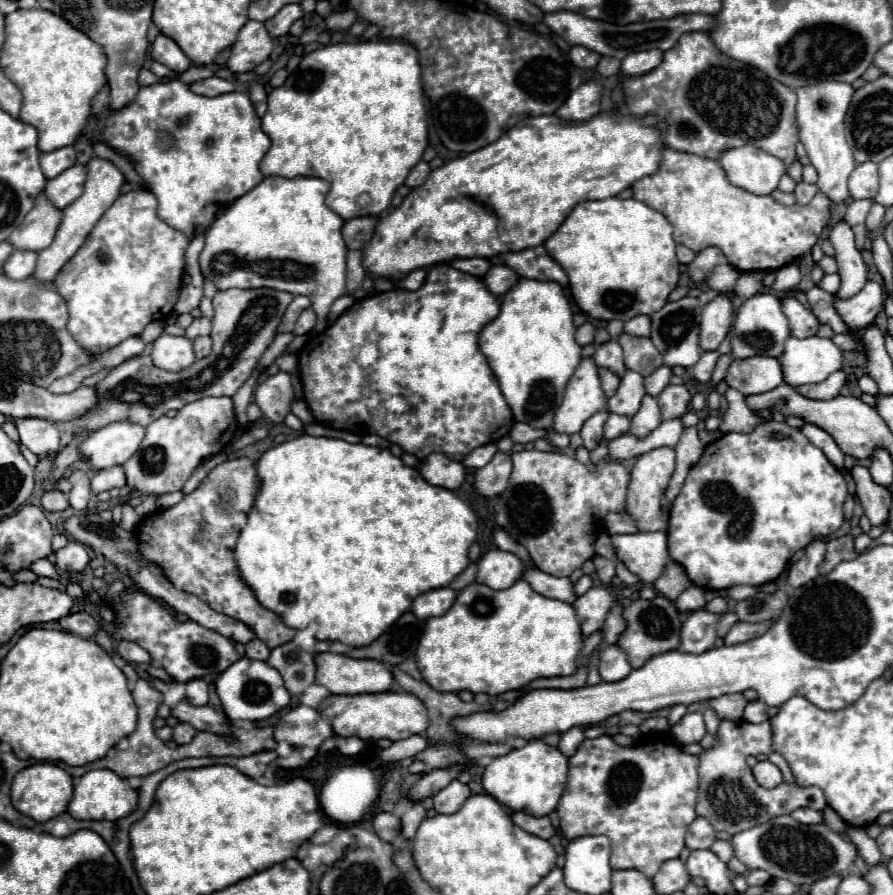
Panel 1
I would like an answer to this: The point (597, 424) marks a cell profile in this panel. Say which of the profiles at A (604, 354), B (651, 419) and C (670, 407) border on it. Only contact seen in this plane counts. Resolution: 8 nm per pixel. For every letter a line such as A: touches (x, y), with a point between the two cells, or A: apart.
A: apart
B: apart
C: apart

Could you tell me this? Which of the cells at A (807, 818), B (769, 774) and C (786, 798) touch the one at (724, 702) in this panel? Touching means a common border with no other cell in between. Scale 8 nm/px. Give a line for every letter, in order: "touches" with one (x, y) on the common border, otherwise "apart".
A: apart
B: apart
C: touches (730, 719)

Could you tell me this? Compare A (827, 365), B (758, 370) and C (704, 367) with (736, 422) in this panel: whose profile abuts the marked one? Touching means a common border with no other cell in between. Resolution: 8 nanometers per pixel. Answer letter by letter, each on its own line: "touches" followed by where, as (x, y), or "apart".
A: apart
B: touches (737, 390)
C: apart

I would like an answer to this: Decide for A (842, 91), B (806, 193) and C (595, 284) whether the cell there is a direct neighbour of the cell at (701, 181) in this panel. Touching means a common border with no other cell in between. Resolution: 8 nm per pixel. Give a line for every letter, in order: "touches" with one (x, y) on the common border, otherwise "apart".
A: touches (827, 196)
B: touches (807, 202)
C: touches (658, 212)

